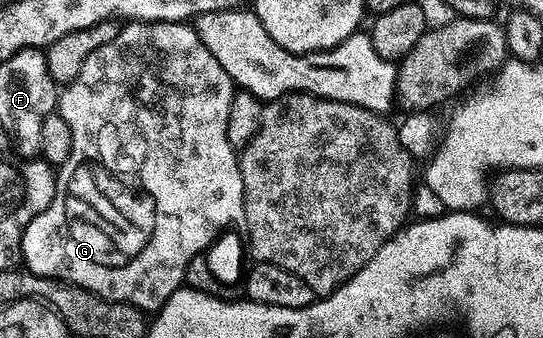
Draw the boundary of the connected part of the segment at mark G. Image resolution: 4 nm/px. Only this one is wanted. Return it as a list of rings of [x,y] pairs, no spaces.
[[[124,23],[119,29],[117,38],[113,38],[113,42],[105,42],[101,50],[95,50],[93,54],[89,54],[85,66],[81,66],[81,74],[77,74],[77,78],[73,78],[73,82],[58,93],[57,110],[61,118],[69,122],[69,130],[73,130],[73,150],[66,162],[58,165],[55,196],[49,202],[49,206],[41,210],[41,214],[37,214],[29,222],[29,226],[25,226],[21,260],[24,260],[22,263],[26,271],[38,276],[48,276],[54,280],[68,281],[101,298],[131,304],[135,308],[144,310],[162,308],[163,303],[178,288],[184,287],[186,267],[189,266],[189,262],[196,256],[206,253],[220,233],[228,231],[232,226],[243,226],[247,223],[239,156],[235,148],[230,145],[229,136],[226,134],[230,107],[233,106],[236,93],[235,81],[229,78],[229,74],[225,74],[221,62],[213,58],[209,46],[205,46],[198,31],[190,23]]]

